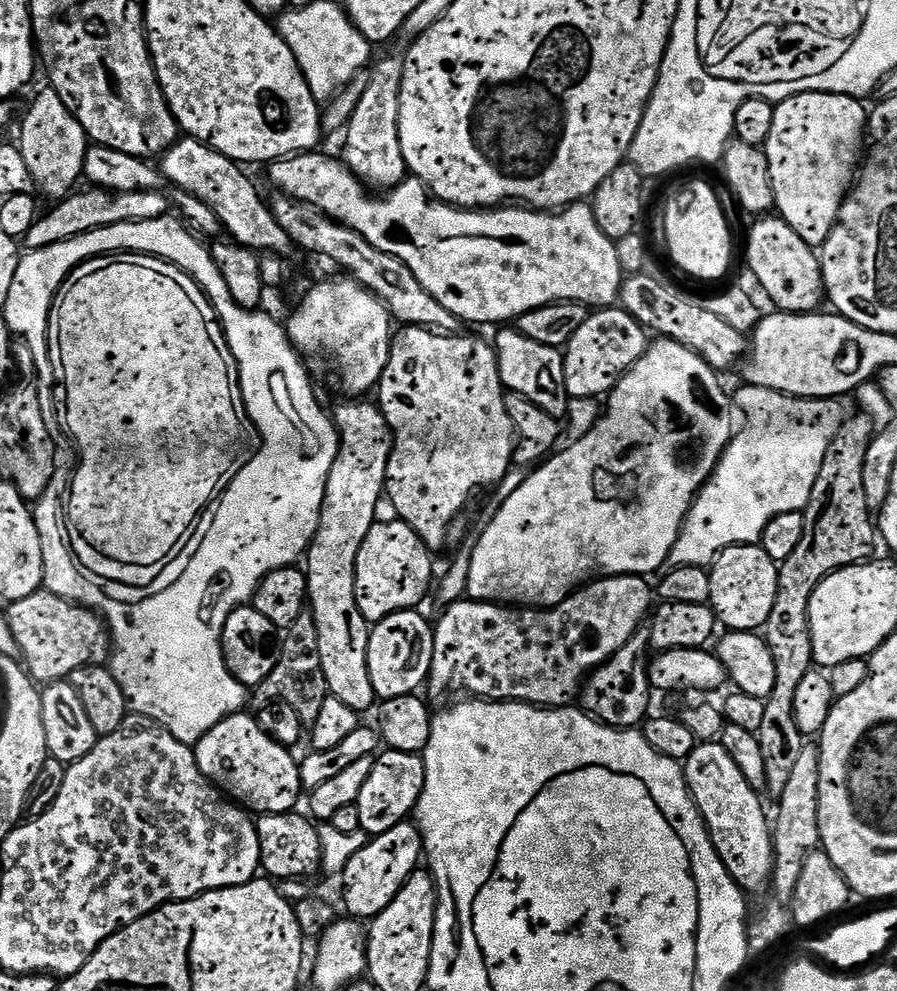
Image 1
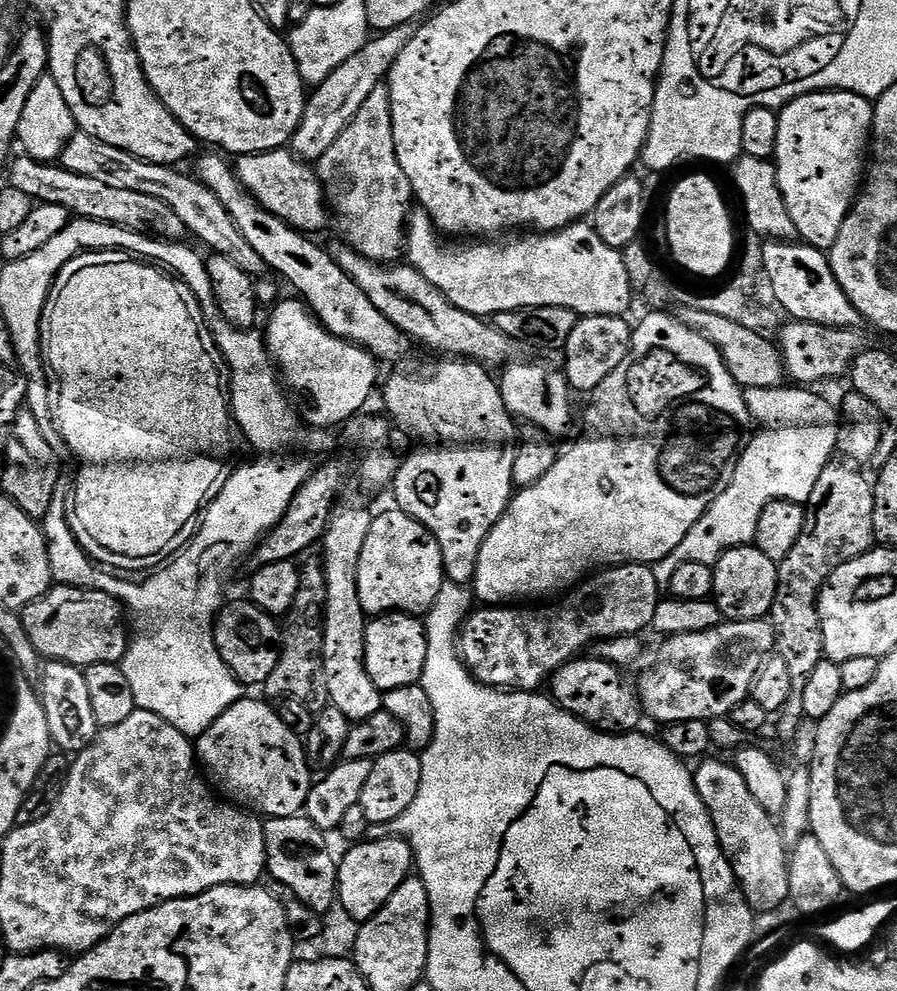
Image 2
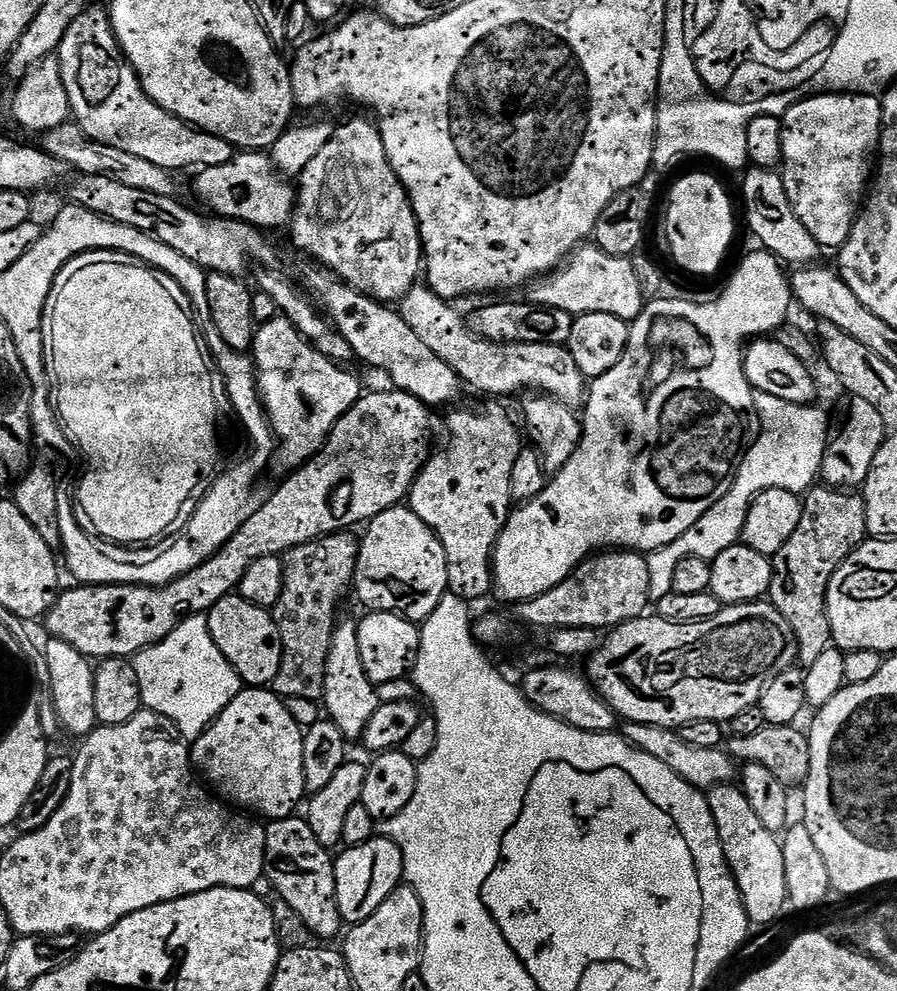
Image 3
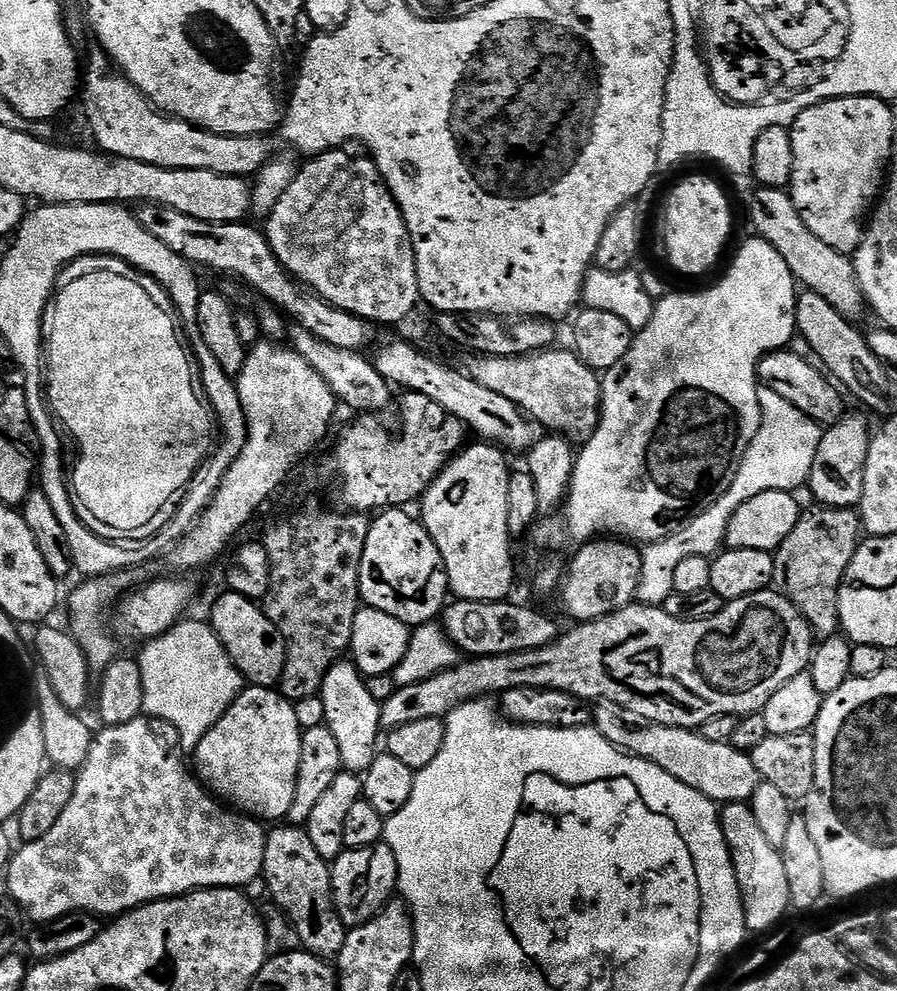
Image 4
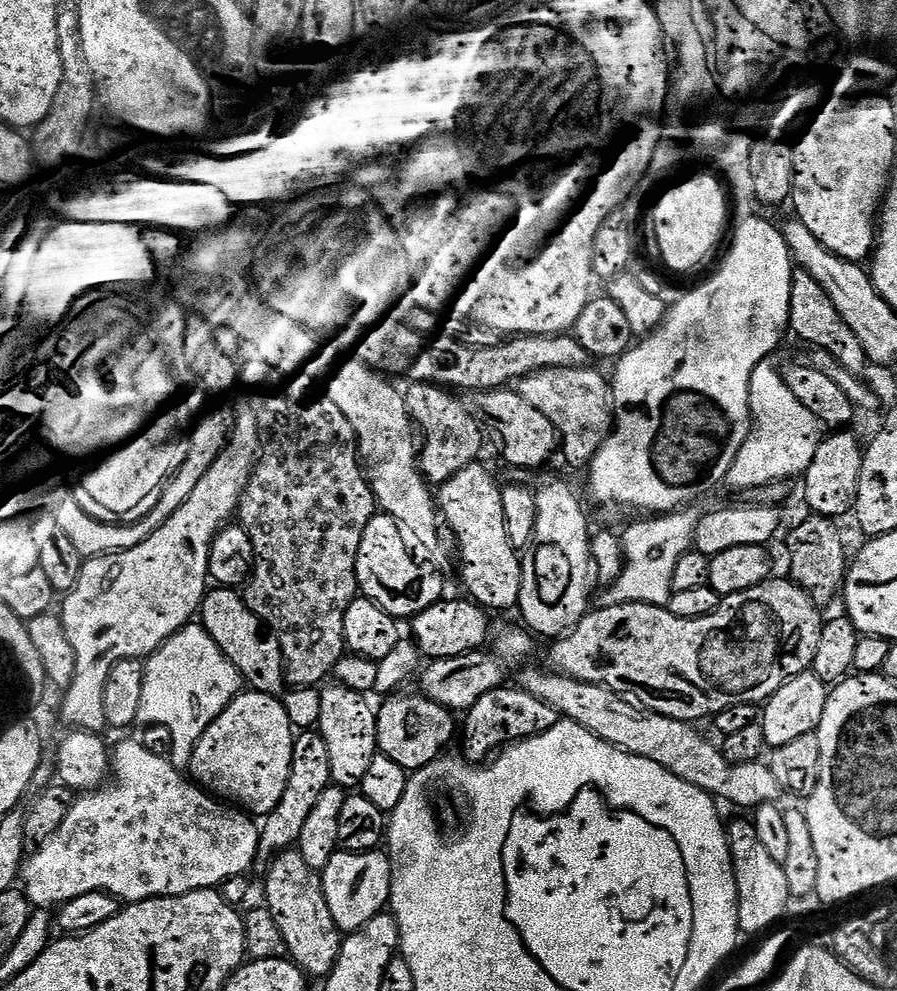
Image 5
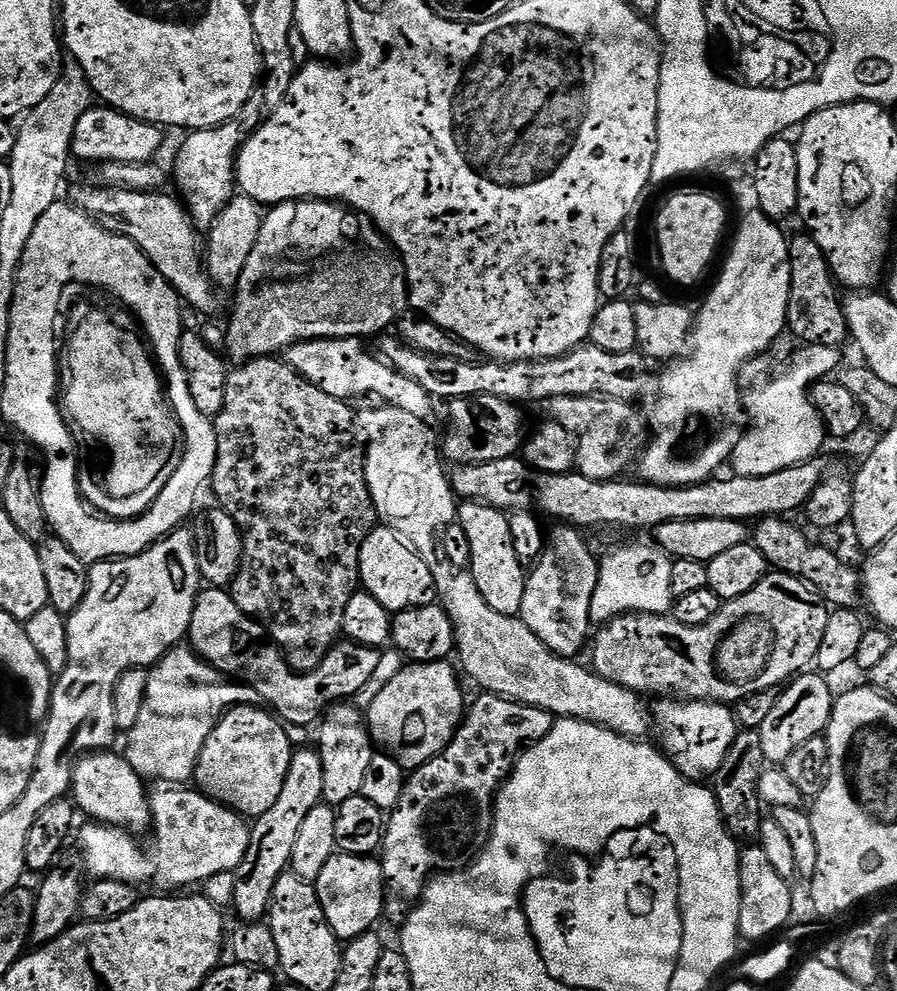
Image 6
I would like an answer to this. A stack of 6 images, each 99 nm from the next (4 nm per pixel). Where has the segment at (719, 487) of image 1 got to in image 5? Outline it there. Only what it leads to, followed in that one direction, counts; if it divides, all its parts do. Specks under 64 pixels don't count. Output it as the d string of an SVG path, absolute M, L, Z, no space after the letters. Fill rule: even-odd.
M771 359L758 362L750 380L752 414L754 423L752 432L746 438L734 466L730 466L727 487L736 492L751 493L757 488L777 482L788 482L796 476L803 477L805 470L814 462L814 454L822 439L822 425L819 420L794 398L794 390L786 386L783 371L772 365ZM660 514L655 518L640 518L622 533L624 547L624 568L619 578L607 589L608 604L658 604L667 605L672 597L672 579L674 566L678 566L678 558L693 547L697 517L688 514Z

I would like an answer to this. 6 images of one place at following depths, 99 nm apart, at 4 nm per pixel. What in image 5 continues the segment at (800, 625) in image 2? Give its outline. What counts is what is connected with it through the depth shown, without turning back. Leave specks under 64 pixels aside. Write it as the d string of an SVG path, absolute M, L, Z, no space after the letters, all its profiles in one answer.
M815 514L809 515L809 517L809 520L802 521L788 536L788 560L792 563L790 579L799 588L804 589L811 600L821 606L827 606L835 596L837 599L841 595L844 578L850 567L850 552L848 556L848 548L844 545L844 536L840 533L840 528L836 525L839 523L835 519Z

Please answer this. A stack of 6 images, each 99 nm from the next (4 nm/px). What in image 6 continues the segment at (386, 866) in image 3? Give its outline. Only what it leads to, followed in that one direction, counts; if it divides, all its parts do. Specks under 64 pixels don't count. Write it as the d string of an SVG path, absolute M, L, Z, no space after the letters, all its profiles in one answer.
M340 852L326 862L322 874L318 874L314 883L318 902L322 902L322 910L326 914L326 922L340 941L347 942L373 931L377 927L375 924L382 920L386 889L384 866L379 859Z

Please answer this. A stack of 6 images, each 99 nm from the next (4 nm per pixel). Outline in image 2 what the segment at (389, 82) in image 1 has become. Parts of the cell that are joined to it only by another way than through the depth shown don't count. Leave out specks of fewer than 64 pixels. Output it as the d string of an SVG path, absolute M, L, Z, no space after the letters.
M381 86L362 102L362 110L342 130L338 142L322 154L318 175L326 189L331 207L340 211L343 243L357 256L365 256L373 264L392 266L406 252L406 229L414 208L410 178L398 162L394 146L392 103L387 87Z

